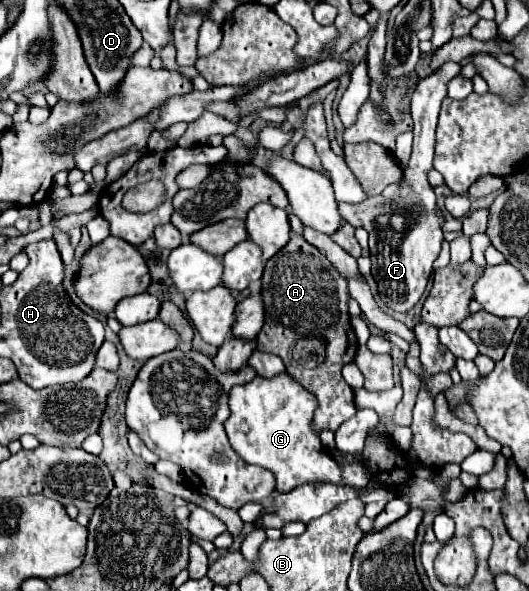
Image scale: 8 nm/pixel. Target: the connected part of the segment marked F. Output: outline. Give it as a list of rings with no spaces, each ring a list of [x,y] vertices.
[[[445,62],[435,74],[421,80],[411,96],[411,116],[413,116],[413,154],[405,168],[405,178],[401,182],[401,192],[395,200],[383,200],[375,196],[365,204],[365,208],[353,208],[353,204],[337,204],[343,220],[355,228],[363,226],[369,232],[371,250],[371,274],[379,286],[381,300],[397,310],[411,310],[425,292],[429,276],[433,272],[433,262],[441,252],[443,232],[441,218],[435,212],[435,192],[427,180],[429,170],[433,170],[435,154],[435,128],[441,108],[441,100],[447,96],[447,82],[461,70],[455,62]]]

